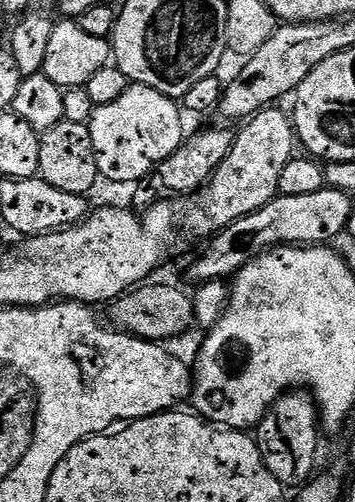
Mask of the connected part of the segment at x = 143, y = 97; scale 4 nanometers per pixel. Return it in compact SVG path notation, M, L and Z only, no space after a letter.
M136 84L129 85L115 104L96 107L87 125L95 144L98 175L109 182L148 179L154 168L181 146L181 114L182 107L174 99Z

